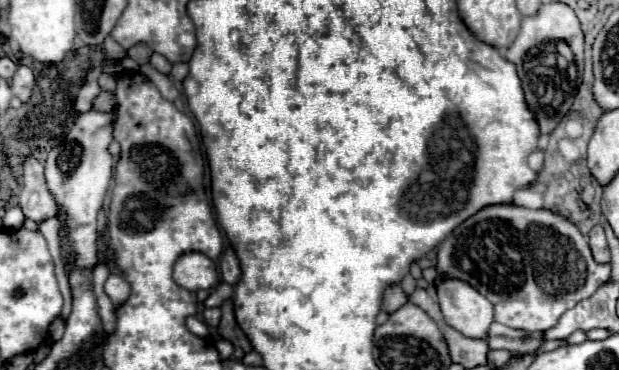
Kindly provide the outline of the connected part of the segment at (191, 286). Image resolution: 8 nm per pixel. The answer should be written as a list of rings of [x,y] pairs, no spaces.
[[[188,252],[182,254],[174,264],[174,280],[182,288],[198,292],[218,284],[218,272],[208,256],[200,252]]]

